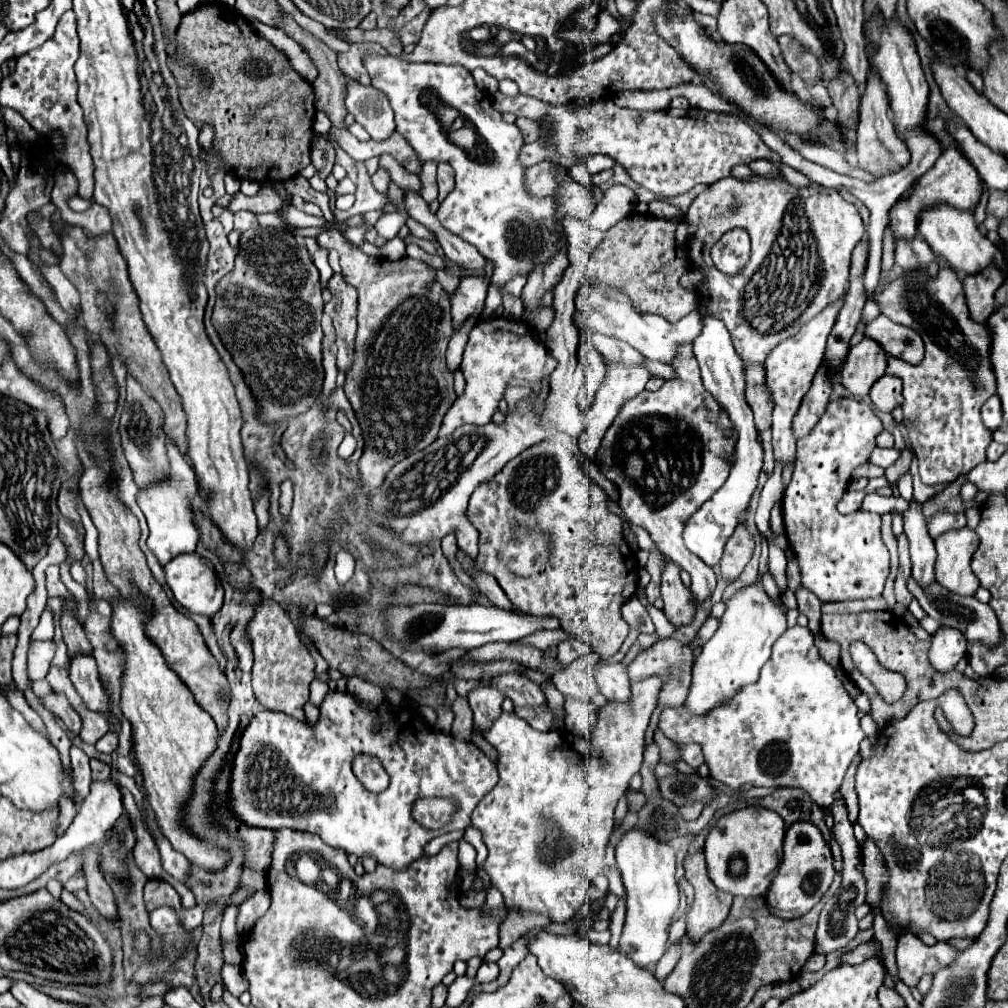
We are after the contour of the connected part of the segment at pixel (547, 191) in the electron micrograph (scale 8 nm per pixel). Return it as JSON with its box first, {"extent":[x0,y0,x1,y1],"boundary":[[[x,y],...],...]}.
{"extent":[526,161,556,197],"boundary":[[[548,161],[536,163],[526,169],[526,191],[534,193],[534,197],[546,197],[556,191],[556,179],[552,165]]]}

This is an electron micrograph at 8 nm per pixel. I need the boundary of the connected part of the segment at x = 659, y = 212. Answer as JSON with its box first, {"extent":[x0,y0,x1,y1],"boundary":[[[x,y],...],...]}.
{"extent":[649,200,683,219],"boundary":[[[654,200],[649,204],[649,213],[660,219],[683,218],[682,211],[665,200]]]}

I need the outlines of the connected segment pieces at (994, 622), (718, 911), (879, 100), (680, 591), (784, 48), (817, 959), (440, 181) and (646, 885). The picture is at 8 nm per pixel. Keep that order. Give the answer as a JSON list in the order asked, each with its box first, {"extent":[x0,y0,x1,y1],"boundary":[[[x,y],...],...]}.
[{"extent":[908,577,1002,649],"boundary":[[[912,577],[908,579],[908,589],[918,599],[918,603],[922,605],[922,609],[930,617],[934,617],[936,621],[940,621],[940,625],[954,627],[954,629],[962,631],[966,635],[966,639],[968,639],[968,645],[980,643],[980,645],[986,645],[986,649],[994,649],[994,645],[1002,643],[1002,629],[998,625],[998,617],[996,617],[994,609],[990,609],[988,603],[982,603],[976,597],[954,595],[948,589],[944,589],[942,585],[930,585],[926,589],[920,589]]]},{"extent":[684,855,732,945],"boundary":[[[688,855],[684,859],[684,869],[686,879],[694,887],[694,901],[686,917],[686,937],[692,945],[698,945],[698,941],[710,929],[718,929],[718,925],[726,921],[732,905],[732,895],[712,885],[704,855]]]},{"extent":[856,73,910,177],"boundary":[[[870,73],[868,83],[866,83],[866,91],[860,99],[860,121],[858,121],[856,135],[858,135],[858,141],[856,141],[858,167],[872,173],[874,177],[884,177],[884,175],[896,173],[910,163],[910,151],[904,145],[904,141],[900,141],[898,135],[894,133],[888,97],[886,97],[886,91],[884,91],[880,79],[874,77],[874,73]]]},{"extent":[662,561,696,627],"boundary":[[[666,561],[662,573],[662,599],[664,615],[676,627],[690,625],[696,617],[696,603],[692,601],[692,591],[680,579],[680,567],[672,561]]]},{"extent":[778,35,822,85],"boundary":[[[790,35],[778,37],[778,45],[780,45],[784,61],[788,63],[788,67],[792,67],[792,71],[796,75],[800,75],[808,85],[814,85],[814,83],[820,81],[820,77],[822,77],[820,71],[822,69],[818,65],[818,59],[810,51],[796,45]]]},{"extent":[804,953,826,971],"boundary":[[[814,953],[814,955],[806,961],[804,971],[820,971],[824,965],[826,965],[826,955],[824,955],[824,953]]]},{"extent":[437,163,455,201],"boundary":[[[439,163],[437,169],[437,184],[440,193],[438,193],[438,201],[444,201],[446,195],[455,187],[455,173],[448,163]]]},{"extent":[616,829,680,969],"boundary":[[[640,829],[622,835],[616,847],[616,865],[626,889],[626,921],[620,937],[620,951],[638,967],[654,969],[668,947],[668,931],[680,907],[680,891],[674,877],[676,857],[672,847],[658,843]]]}]

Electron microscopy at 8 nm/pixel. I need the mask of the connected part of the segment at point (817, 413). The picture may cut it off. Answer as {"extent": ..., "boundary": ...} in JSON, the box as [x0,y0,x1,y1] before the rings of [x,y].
{"extent":[794,363,830,437],"boundary":[[[822,363],[818,373],[814,376],[810,391],[806,393],[806,397],[802,399],[802,405],[794,417],[794,437],[806,437],[806,433],[810,433],[810,429],[818,423],[818,417],[822,417],[824,409],[828,405],[828,397],[830,397],[830,377],[826,365]]]}

